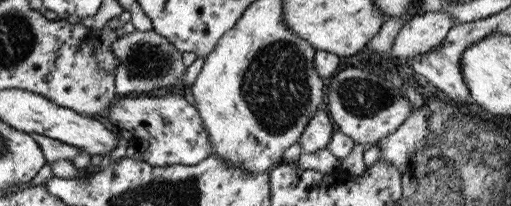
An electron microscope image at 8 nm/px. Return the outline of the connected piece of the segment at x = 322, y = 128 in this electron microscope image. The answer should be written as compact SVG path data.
M318 108L312 118L308 119L297 142L301 146L301 152L312 152L324 148L329 141L332 132L332 123L324 112L324 108Z

